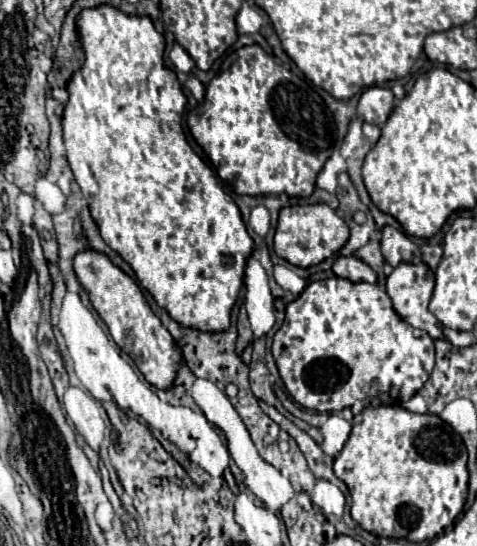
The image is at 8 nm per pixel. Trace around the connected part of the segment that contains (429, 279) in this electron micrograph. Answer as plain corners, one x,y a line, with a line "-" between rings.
400,263
400,265
390,273
390,277
386,279
386,293
388,293
388,297
392,299
392,307
394,307
394,311
400,315
400,319
404,319
404,321
410,323
412,327
424,329
432,339
446,339
446,337
442,335
442,329
438,327
436,317
428,311
428,303
430,303
432,291
434,291
434,273
432,273
424,263
418,263
418,265

